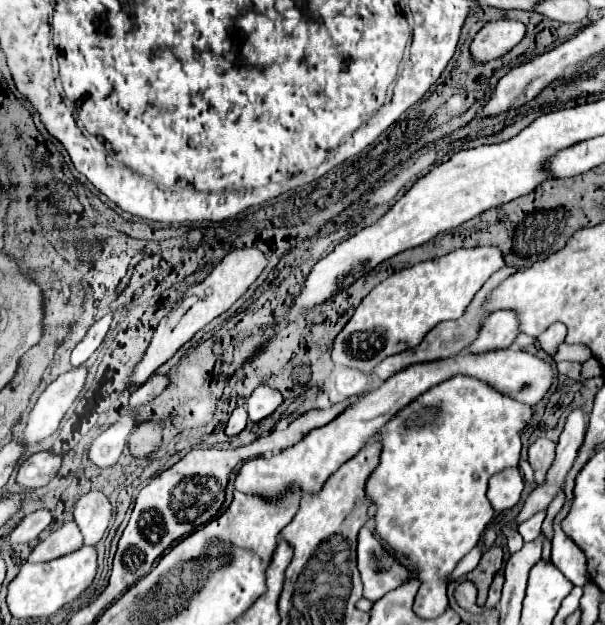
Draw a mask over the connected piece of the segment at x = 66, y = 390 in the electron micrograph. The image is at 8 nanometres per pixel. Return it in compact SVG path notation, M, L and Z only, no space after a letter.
M77 366L61 374L53 384L49 384L49 388L39 396L35 408L29 414L29 424L21 436L21 442L25 442L25 446L41 442L59 428L59 422L63 420L65 412L83 390L85 378L87 368Z

